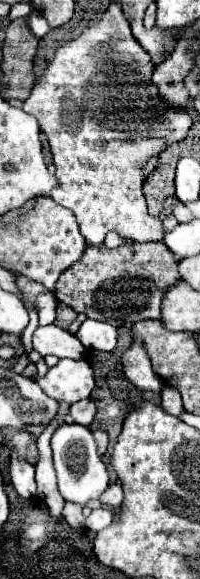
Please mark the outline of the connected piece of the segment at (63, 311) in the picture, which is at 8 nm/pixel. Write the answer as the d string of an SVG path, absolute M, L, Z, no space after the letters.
M59 304L57 306L57 318L55 318L55 326L63 328L63 330L69 330L71 322L77 318L77 314L67 306L67 304Z

